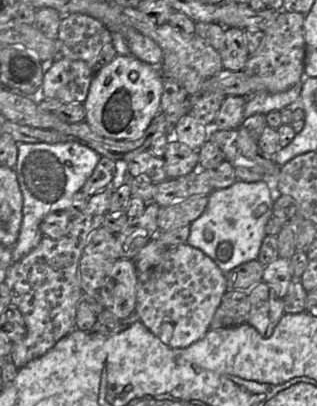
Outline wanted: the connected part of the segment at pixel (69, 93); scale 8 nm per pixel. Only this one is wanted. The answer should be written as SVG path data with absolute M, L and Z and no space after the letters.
M59 56L44 72L39 96L58 99L64 104L83 104L95 71L84 61Z

